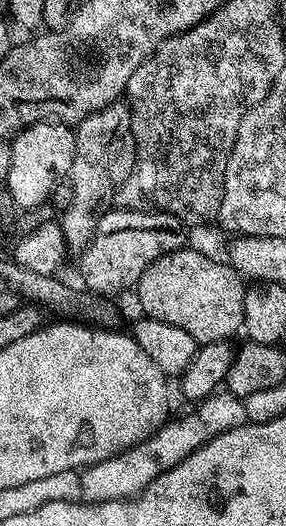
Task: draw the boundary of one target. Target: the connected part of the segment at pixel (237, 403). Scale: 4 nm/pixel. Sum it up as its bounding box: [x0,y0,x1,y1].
[79,392,248,504]

